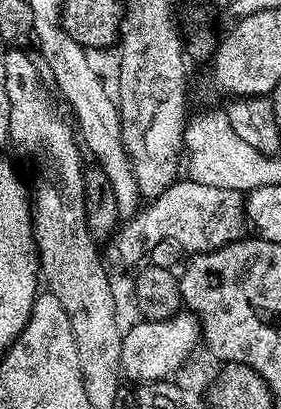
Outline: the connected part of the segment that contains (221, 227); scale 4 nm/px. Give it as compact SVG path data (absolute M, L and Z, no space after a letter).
M177 180L157 198L151 199L135 218L127 219L117 229L114 235L116 258L128 266L135 262L143 263L146 252L152 250L154 244L162 244L162 240L174 240L181 251L189 255L205 254L231 242L238 242L246 234L245 201L245 195L239 190Z

